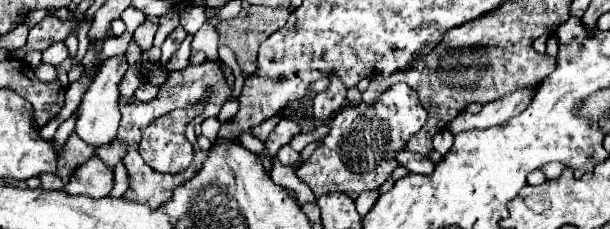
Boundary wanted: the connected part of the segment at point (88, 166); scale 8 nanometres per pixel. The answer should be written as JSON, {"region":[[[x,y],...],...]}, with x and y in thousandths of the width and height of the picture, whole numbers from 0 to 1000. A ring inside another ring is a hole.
{"region":[[[151,686],[148,703],[141,703],[125,738],[105,834],[115,852],[144,852],[151,869],[167,869],[180,852],[184,817],[187,817],[187,738],[170,721],[167,694]]]}

